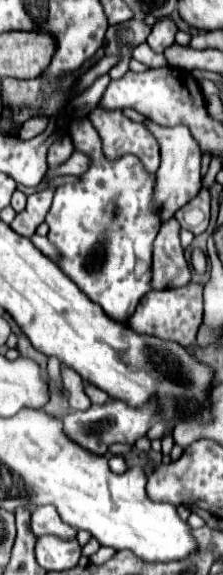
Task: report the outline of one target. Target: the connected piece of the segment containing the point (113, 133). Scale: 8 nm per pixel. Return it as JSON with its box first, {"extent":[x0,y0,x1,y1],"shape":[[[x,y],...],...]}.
{"extent":[87,107,159,173],"shape":[[[95,107],[87,117],[101,137],[107,159],[135,155],[147,171],[155,173],[159,169],[159,143],[141,123],[129,121],[121,111],[101,107]]]}

